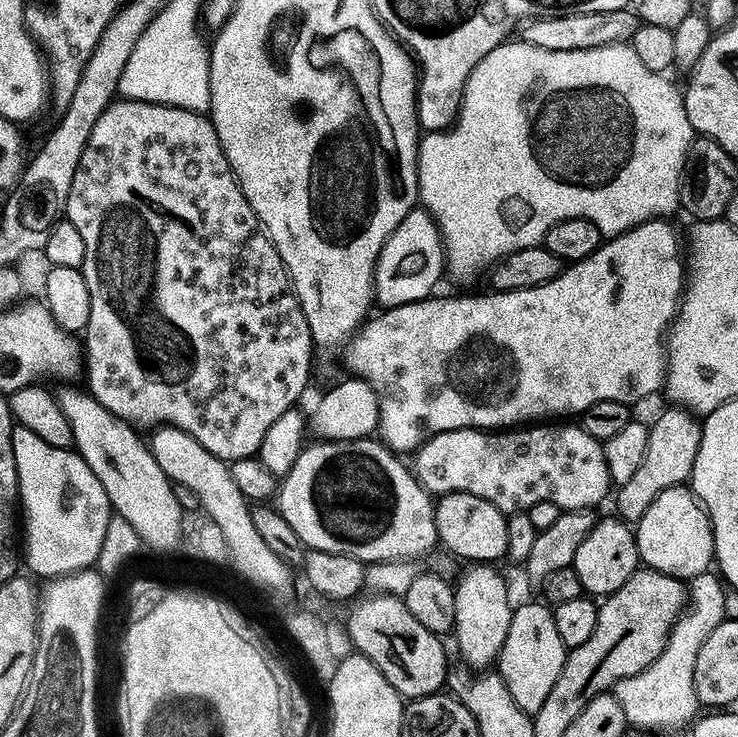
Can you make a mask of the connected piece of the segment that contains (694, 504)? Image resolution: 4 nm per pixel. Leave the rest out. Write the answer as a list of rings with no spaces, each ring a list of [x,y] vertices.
[[[691,487],[662,490],[662,494],[658,494],[654,502],[650,502],[650,510],[642,514],[634,531],[640,559],[654,572],[672,576],[681,582],[689,582],[696,575],[713,567],[716,551],[712,524]]]

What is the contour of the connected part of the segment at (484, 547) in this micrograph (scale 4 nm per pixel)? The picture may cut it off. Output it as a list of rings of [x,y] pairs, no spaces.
[[[447,492],[435,501],[437,538],[441,545],[448,547],[456,556],[468,560],[464,562],[503,561],[507,554],[508,516],[494,502],[478,498],[465,492]]]

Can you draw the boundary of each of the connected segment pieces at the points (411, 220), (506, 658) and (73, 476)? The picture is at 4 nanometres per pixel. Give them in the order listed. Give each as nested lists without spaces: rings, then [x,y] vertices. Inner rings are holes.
[[[423,207],[412,209],[406,218],[386,238],[376,259],[376,269],[372,275],[374,300],[381,309],[397,308],[410,302],[427,300],[437,291],[436,283],[446,272],[444,241],[440,239],[440,228],[436,220]]]
[[[533,602],[513,608],[510,631],[506,633],[506,642],[500,651],[498,671],[502,682],[506,682],[506,690],[510,690],[522,711],[534,714],[542,710],[542,702],[546,702],[554,682],[558,682],[558,674],[562,674],[568,654],[569,649],[558,635],[552,608],[547,603]]]
[[[13,427],[12,445],[14,466],[20,483],[18,504],[22,509],[22,540],[28,543],[28,568],[33,572],[31,575],[55,578],[91,569],[97,563],[107,527],[114,517],[112,504],[108,501],[102,482],[94,478],[94,470],[86,466],[79,452],[72,448],[50,446],[50,442],[42,442],[34,430]]]

